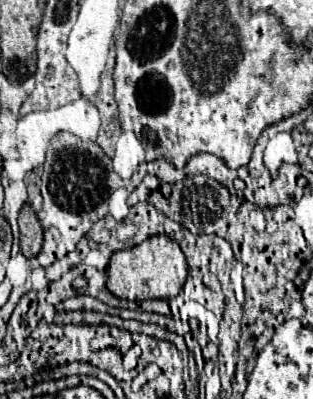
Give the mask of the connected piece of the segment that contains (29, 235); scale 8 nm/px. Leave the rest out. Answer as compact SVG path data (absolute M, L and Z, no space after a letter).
M25 204L25 208L21 208L19 230L21 230L21 252L23 252L23 256L35 258L41 252L43 228L41 228L31 204Z

